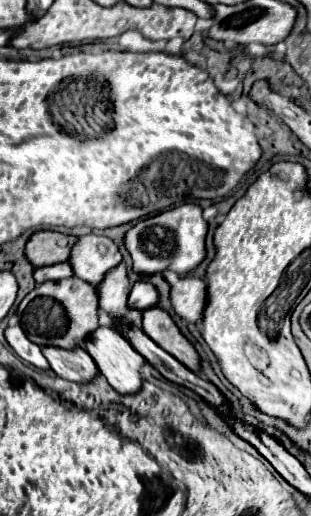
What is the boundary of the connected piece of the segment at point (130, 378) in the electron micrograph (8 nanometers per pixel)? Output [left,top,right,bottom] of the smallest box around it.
[86,326,148,392]

